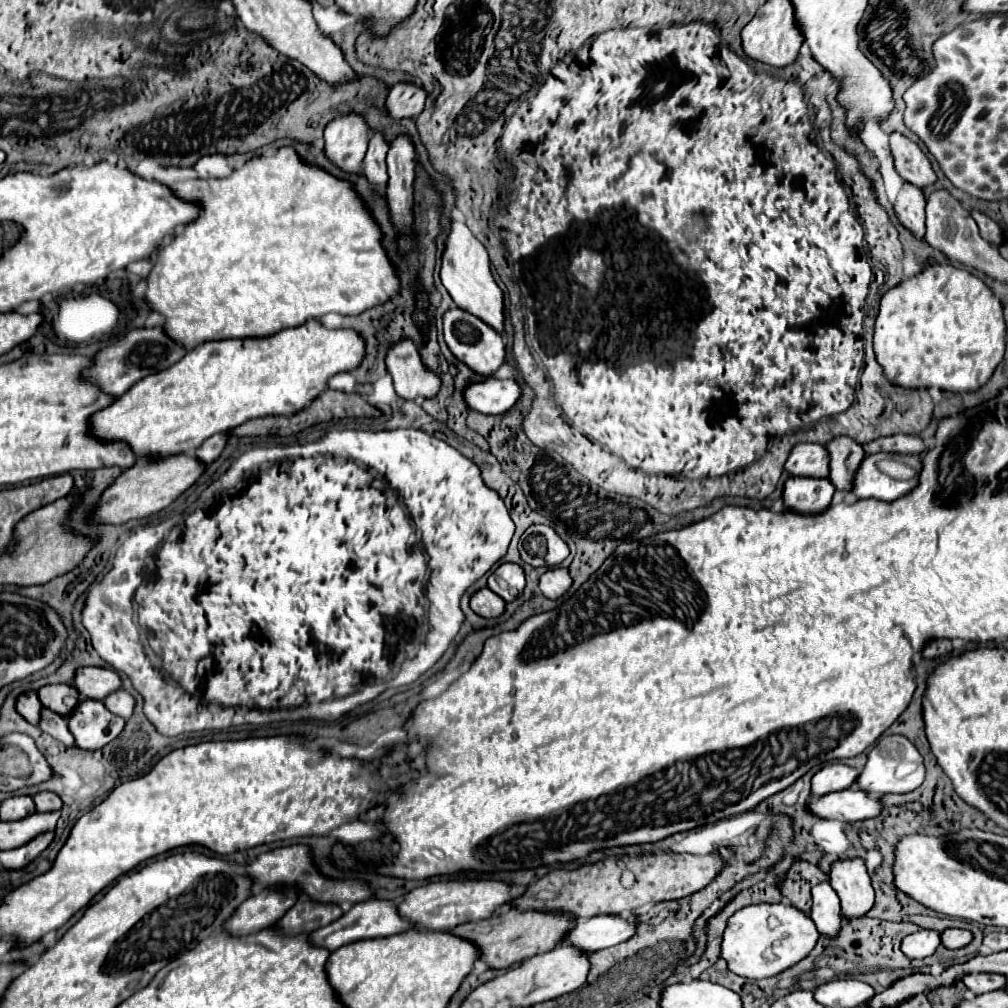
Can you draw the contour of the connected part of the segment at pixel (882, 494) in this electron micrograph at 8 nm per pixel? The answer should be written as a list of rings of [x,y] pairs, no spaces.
[[[876,453],[870,457],[864,457],[864,463],[860,463],[860,471],[856,473],[856,487],[852,493],[860,499],[880,499],[880,501],[896,501],[904,495],[908,495],[916,485],[916,477],[902,481],[902,479],[892,479],[886,473],[882,473],[876,463],[882,459],[898,459],[914,467],[916,471],[922,469],[922,457],[920,455],[892,455],[892,453]]]

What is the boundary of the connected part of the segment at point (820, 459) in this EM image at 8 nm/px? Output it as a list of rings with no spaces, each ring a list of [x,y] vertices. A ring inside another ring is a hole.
[[[800,443],[796,449],[792,449],[786,461],[786,471],[794,477],[822,479],[828,477],[828,463],[830,455],[824,447],[820,447],[818,443]]]

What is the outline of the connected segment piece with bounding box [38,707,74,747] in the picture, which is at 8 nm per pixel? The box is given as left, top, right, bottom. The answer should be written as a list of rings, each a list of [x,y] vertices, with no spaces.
[[[42,707],[42,711],[40,711],[40,723],[38,723],[38,727],[44,733],[48,733],[50,737],[62,741],[64,745],[68,745],[68,747],[74,745],[72,743],[72,735],[68,735],[68,727],[64,723],[64,717],[54,713],[54,711],[50,711],[50,709],[46,709],[46,707]]]

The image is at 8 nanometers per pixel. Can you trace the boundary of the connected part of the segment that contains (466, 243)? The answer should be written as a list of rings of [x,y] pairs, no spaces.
[[[452,219],[444,243],[444,253],[442,253],[442,283],[448,289],[450,297],[458,307],[464,307],[472,315],[480,317],[482,321],[490,323],[498,333],[504,329],[504,299],[502,299],[502,289],[496,285],[492,273],[490,273],[490,261],[486,247],[470,233],[470,229],[462,223]]]

